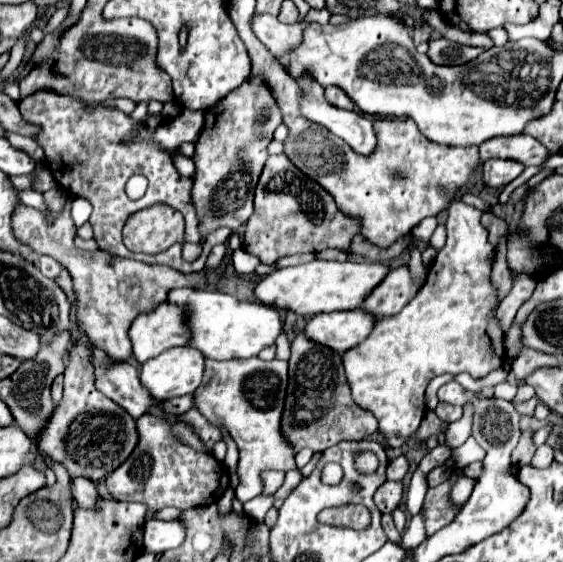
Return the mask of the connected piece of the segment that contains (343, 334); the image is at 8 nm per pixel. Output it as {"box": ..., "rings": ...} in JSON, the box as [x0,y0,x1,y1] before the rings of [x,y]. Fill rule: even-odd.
{"box":[306,308,376,352],"rings":[[[362,308],[336,310],[312,316],[306,324],[306,334],[318,344],[324,344],[336,352],[346,352],[368,338],[374,322],[376,318]]]}

